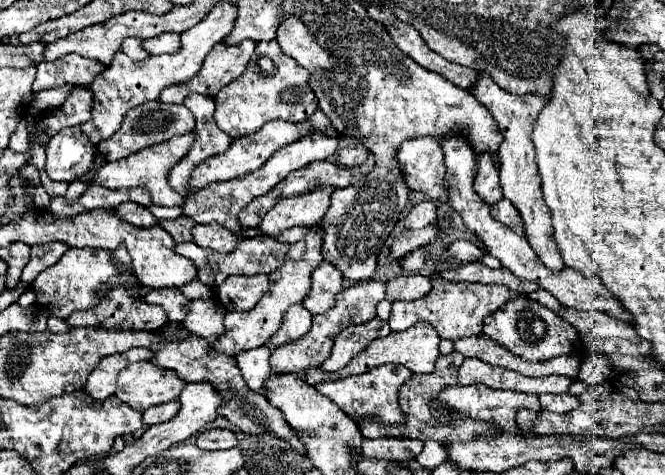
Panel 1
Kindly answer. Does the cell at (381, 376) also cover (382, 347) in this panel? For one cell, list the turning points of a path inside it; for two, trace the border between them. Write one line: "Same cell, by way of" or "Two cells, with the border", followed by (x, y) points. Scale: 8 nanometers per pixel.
Two cells, with the border (314, 386), (320, 381), (340, 380), (352, 375), (364, 374), (385, 364), (403, 365), (412, 372)

